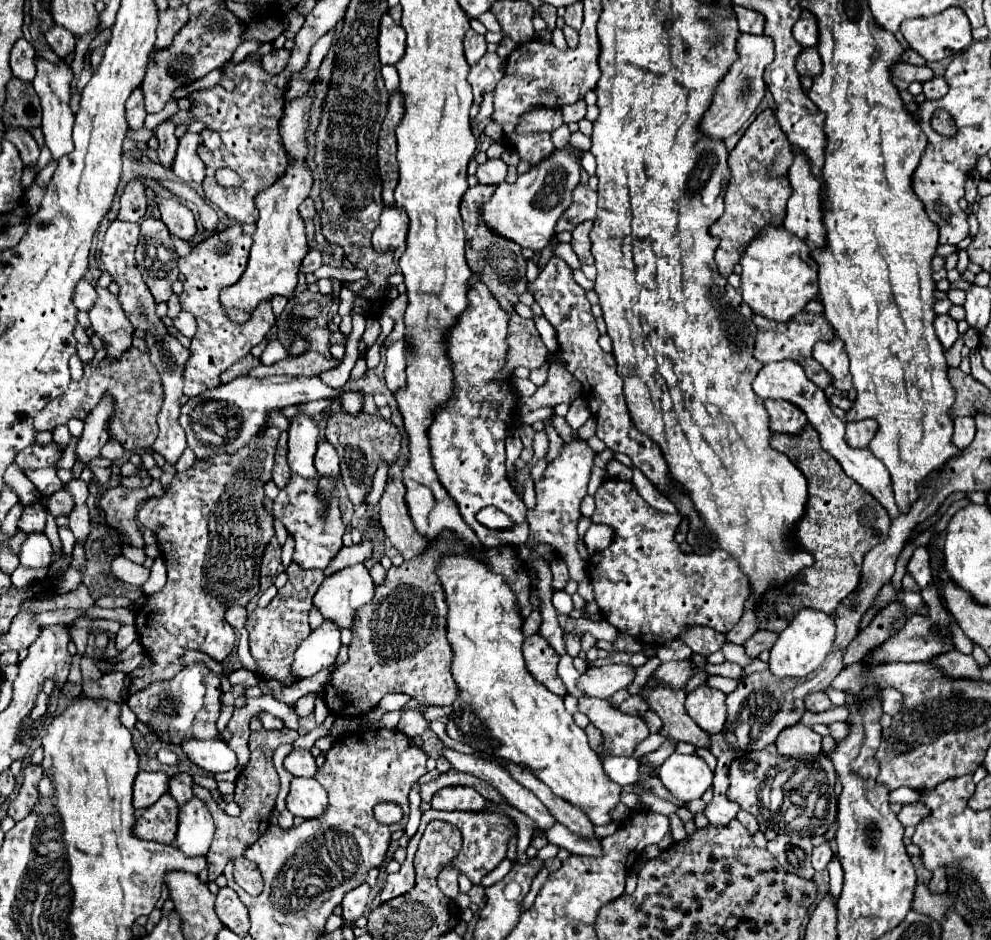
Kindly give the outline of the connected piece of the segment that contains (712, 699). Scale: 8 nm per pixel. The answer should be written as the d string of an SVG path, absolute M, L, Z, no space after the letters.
M705 684L699 686L697 690L687 694L685 710L707 734L717 734L725 726L727 706L725 694L721 690L713 690Z

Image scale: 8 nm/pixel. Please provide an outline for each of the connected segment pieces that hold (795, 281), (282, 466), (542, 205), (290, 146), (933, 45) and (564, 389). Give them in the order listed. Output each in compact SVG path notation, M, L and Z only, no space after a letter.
M783 226L763 230L741 256L741 294L755 314L775 322L789 322L805 304L819 296L819 270L809 248Z
M287 432L281 434L277 444L277 456L275 456L275 468L273 468L273 482L283 488L287 486L287 480L291 476L291 468L287 464Z
M565 146L531 166L531 170L521 174L513 184L501 182L491 200L483 206L485 224L497 234L515 240L523 248L533 248L539 254L555 234L555 224L573 202L573 190L581 182L581 154L583 150Z
M317 78L311 82L309 90L287 102L283 122L279 124L279 130L283 134L283 144L285 150L289 152L289 166L277 182L273 182L269 188L261 190L255 198L257 210L259 210L259 220L257 220L257 230L253 232L253 246L249 254L249 264L247 270L243 272L241 280L235 286L229 286L221 294L221 302L235 318L237 322L245 322L249 318L249 312L261 302L267 300L275 294L281 294L285 298L293 296L293 290L297 286L297 272L299 264L309 252L307 244L307 234L305 234L305 220L299 214L299 204L309 196L311 186L313 186L313 172L307 164L307 130L309 130L309 110L313 104L313 92L317 86Z
M947 8L935 16L907 20L901 24L901 34L907 40L909 48L915 50L917 54L921 54L927 62L937 62L937 60L943 60L947 56L953 56L953 54L965 50L973 42L969 18L959 8Z
M551 364L549 366L549 376L543 386L537 388L537 392L531 398L523 398L519 404L521 414L529 414L541 406L557 406L561 402L573 402L581 392L579 392L579 382L573 378L565 366Z

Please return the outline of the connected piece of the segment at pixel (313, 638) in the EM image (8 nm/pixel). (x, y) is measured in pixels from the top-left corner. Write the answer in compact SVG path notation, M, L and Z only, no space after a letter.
M323 620L319 628L315 628L309 638L301 642L295 650L293 674L297 678L309 678L319 670L335 664L335 658L341 648L341 628L333 620Z

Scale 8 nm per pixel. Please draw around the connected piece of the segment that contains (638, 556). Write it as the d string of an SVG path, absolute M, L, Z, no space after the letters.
M609 478L609 480L605 480L605 482L599 486L599 490L597 490L597 494L595 494L595 512L593 512L593 516L591 516L593 522L595 522L595 524L611 526L613 532L615 532L613 542L611 542L605 550L595 552L595 554L587 560L589 578L591 578L591 584L593 584L593 590L595 590L595 600L597 600L597 604L599 604L599 608L601 608L605 620L609 620L619 632L629 634L629 636L639 638L641 642L649 642L649 644L669 642L669 640L677 638L679 632L681 632L685 626L689 626L689 624L711 626L711 628L715 628L715 630L727 634L727 632L739 622L739 618L741 618L741 614L743 614L743 602L747 600L747 594L749 594L749 582L747 582L747 578L741 574L739 564L735 562L735 558L731 558L731 556L729 556L727 552L723 552L723 550L713 550L713 552L709 552L709 554L683 554L683 552L679 550L677 542L673 540L673 534L677 532L677 526L681 524L681 516L679 516L679 514L663 514L663 512L651 508L651 506L637 494L635 486L631 486L631 484L633 484L633 482L623 482L623 480Z

